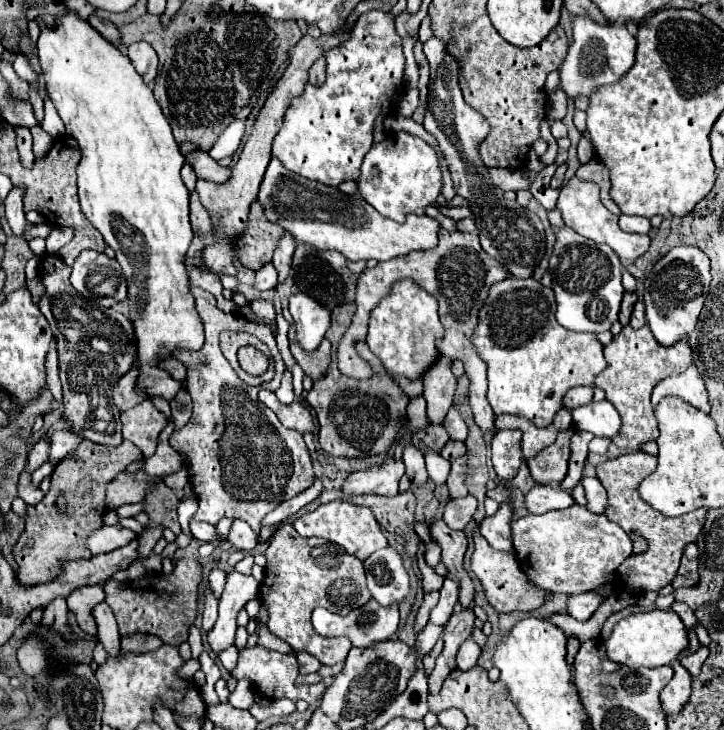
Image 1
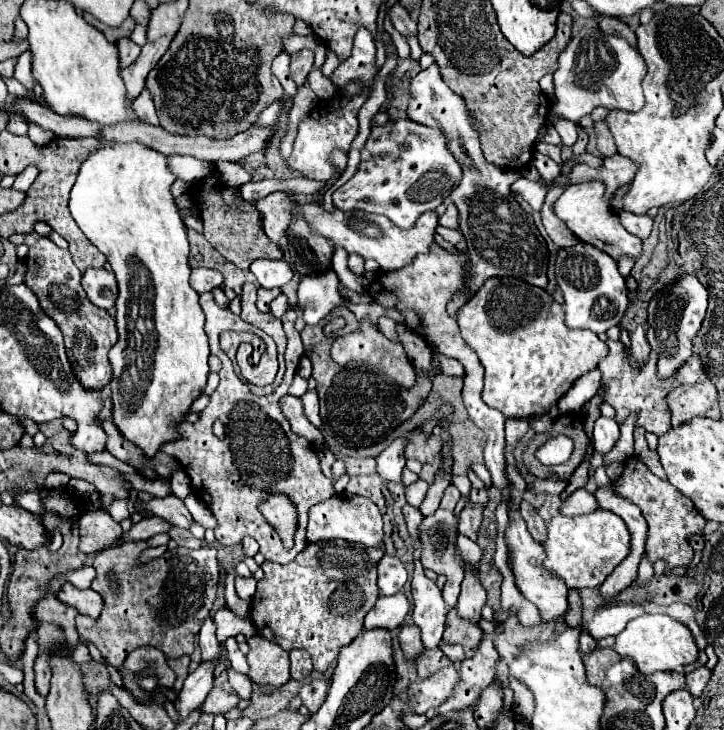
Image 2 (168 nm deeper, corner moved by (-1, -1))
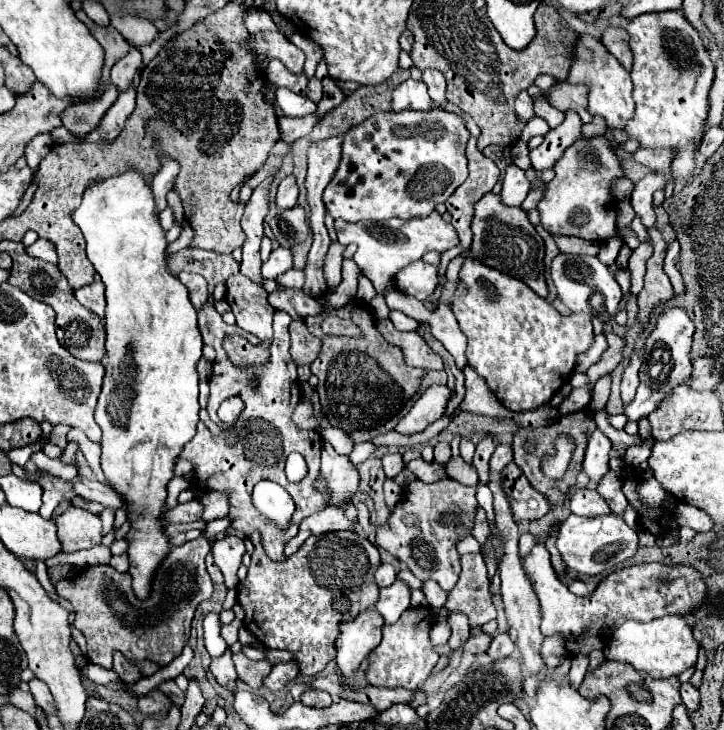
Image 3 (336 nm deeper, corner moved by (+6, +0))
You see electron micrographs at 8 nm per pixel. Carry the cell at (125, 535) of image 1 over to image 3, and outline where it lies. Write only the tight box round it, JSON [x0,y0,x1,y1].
[162,499,202,525]

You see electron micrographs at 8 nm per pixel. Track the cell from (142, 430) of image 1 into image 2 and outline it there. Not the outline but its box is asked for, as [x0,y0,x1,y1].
[163,292,335,564]

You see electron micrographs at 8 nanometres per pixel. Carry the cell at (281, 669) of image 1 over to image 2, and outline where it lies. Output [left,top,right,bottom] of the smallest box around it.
[299,680,329,714]

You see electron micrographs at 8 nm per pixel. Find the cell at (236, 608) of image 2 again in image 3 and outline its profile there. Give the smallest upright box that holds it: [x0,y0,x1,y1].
[212,535,246,587]

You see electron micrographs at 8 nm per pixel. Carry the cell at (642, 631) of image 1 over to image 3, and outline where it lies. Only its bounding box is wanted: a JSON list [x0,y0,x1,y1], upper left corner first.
[604,615,698,679]

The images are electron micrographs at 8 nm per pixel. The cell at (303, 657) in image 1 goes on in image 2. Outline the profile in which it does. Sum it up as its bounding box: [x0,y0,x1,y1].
[289,650,313,680]

